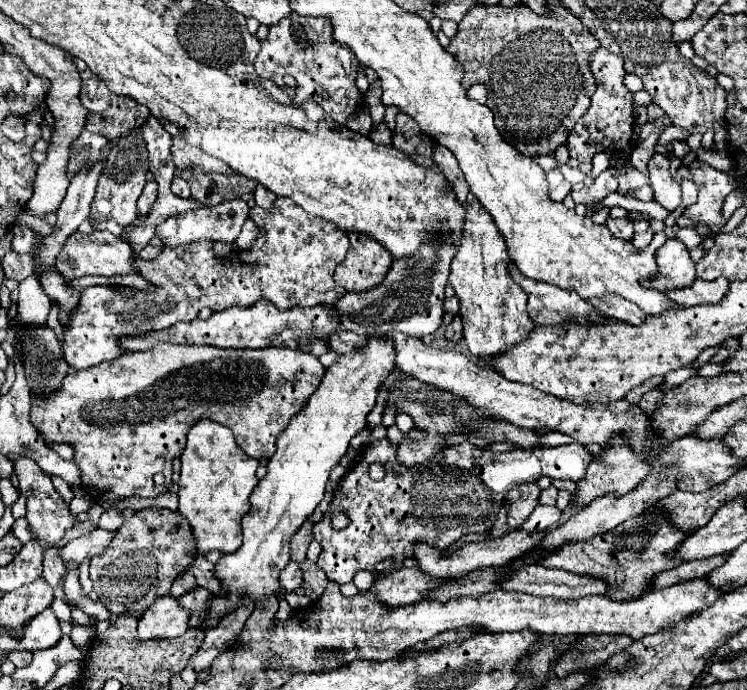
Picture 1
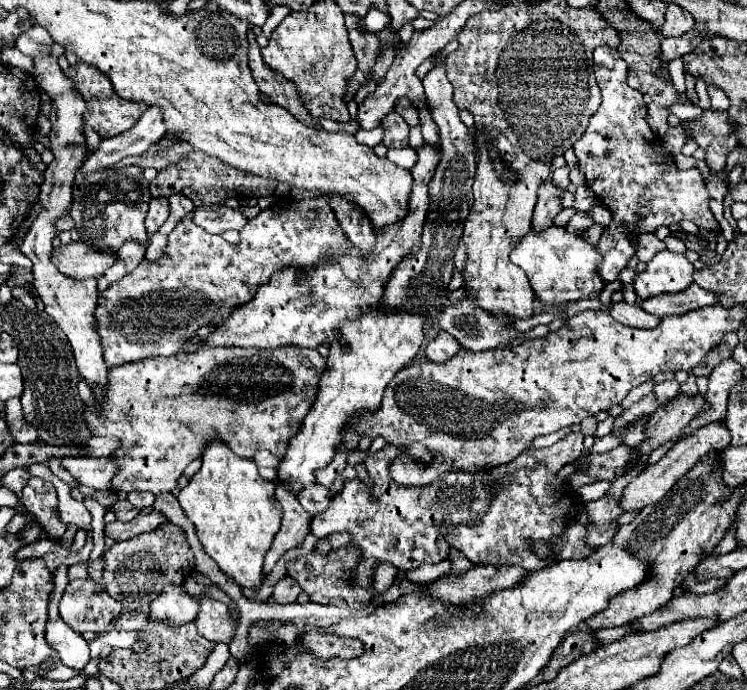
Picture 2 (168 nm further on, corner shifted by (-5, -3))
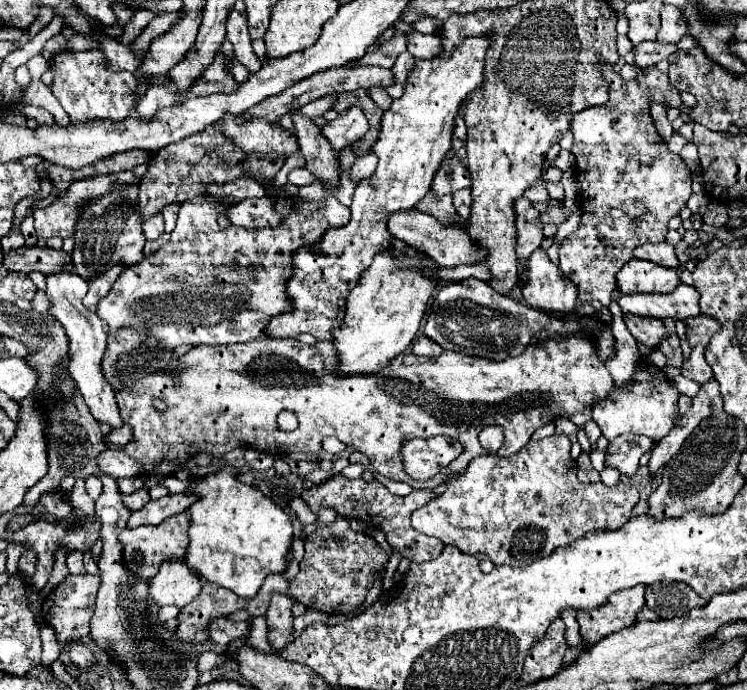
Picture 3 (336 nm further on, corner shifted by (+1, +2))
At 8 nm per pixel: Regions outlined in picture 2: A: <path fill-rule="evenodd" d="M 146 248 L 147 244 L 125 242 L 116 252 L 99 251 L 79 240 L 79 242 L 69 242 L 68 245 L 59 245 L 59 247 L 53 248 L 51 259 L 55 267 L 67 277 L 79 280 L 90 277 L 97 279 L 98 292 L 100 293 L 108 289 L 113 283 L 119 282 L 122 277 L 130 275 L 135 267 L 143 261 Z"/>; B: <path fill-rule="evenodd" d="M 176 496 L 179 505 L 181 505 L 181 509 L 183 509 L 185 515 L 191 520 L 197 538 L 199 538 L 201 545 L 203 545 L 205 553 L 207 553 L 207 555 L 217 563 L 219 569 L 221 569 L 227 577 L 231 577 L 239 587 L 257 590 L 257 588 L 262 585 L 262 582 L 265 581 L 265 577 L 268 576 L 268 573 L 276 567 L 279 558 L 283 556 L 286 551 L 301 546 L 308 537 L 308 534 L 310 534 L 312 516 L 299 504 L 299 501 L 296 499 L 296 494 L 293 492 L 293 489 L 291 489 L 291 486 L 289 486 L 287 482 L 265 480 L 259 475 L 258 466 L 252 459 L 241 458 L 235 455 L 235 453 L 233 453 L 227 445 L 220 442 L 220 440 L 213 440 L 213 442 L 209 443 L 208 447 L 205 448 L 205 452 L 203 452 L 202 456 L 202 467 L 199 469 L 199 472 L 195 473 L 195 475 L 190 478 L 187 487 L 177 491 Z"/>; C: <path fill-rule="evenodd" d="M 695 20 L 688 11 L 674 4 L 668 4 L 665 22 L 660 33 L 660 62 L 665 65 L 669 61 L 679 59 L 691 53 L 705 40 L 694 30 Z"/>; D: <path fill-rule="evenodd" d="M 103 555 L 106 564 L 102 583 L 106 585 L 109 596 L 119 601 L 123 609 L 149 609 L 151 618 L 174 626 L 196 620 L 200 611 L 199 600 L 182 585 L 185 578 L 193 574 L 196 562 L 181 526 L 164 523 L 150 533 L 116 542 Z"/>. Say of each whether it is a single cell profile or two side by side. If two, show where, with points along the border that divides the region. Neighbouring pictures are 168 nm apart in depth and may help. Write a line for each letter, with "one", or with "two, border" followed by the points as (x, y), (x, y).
A: two, border (116, 252), (114, 261), (97, 279)
B: two, border (276, 482), (274, 496), (282, 509), (281, 525), (264, 556), (263, 574), (265, 576)
C: two, border (693, 30), (689, 29), (678, 36), (662, 38)
D: two, border (181, 584), (168, 583), (164, 585), (147, 606), (148, 608)

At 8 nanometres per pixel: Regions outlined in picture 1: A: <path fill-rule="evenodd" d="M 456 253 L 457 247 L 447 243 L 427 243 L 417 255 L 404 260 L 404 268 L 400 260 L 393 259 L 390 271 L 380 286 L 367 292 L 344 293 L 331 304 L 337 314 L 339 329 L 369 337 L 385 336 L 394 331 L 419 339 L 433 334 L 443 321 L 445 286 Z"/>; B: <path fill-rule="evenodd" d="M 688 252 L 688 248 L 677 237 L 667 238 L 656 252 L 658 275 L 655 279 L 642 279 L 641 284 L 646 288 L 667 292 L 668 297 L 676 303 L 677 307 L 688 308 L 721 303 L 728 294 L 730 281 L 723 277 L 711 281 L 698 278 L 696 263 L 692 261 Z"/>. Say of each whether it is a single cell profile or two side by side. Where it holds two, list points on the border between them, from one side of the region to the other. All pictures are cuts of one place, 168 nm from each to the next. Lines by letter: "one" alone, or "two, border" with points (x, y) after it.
A: one
B: two, border (696, 276), (690, 285), (666, 291)

